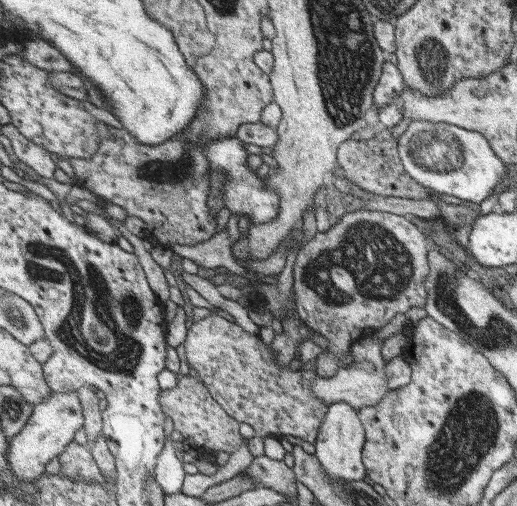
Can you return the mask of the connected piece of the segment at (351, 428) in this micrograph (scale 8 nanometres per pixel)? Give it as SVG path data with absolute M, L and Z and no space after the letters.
M335 402L328 406L317 440L313 442L313 455L330 479L334 479L336 482L342 480L363 481L364 466L361 462L361 451L362 445L364 445L364 428L358 420L358 409L343 402Z

